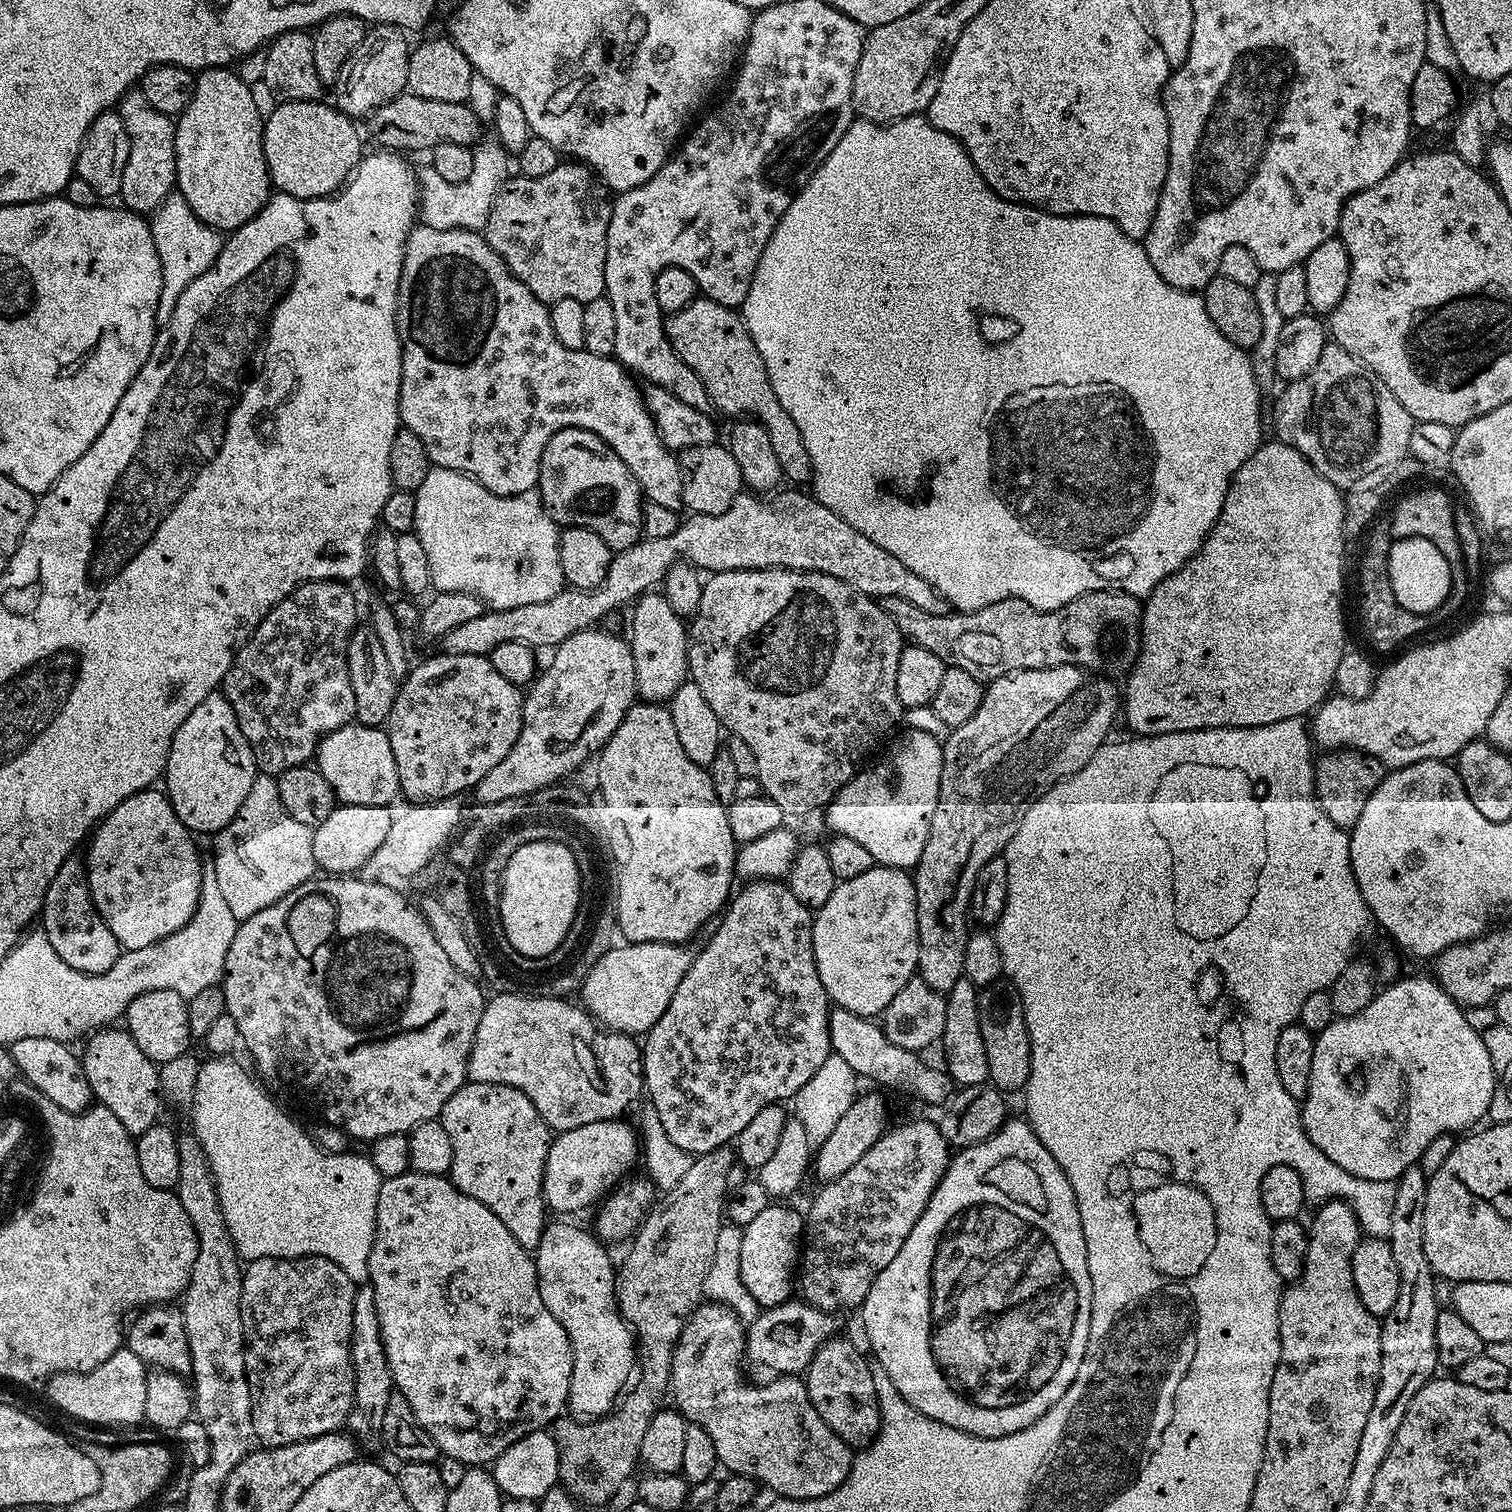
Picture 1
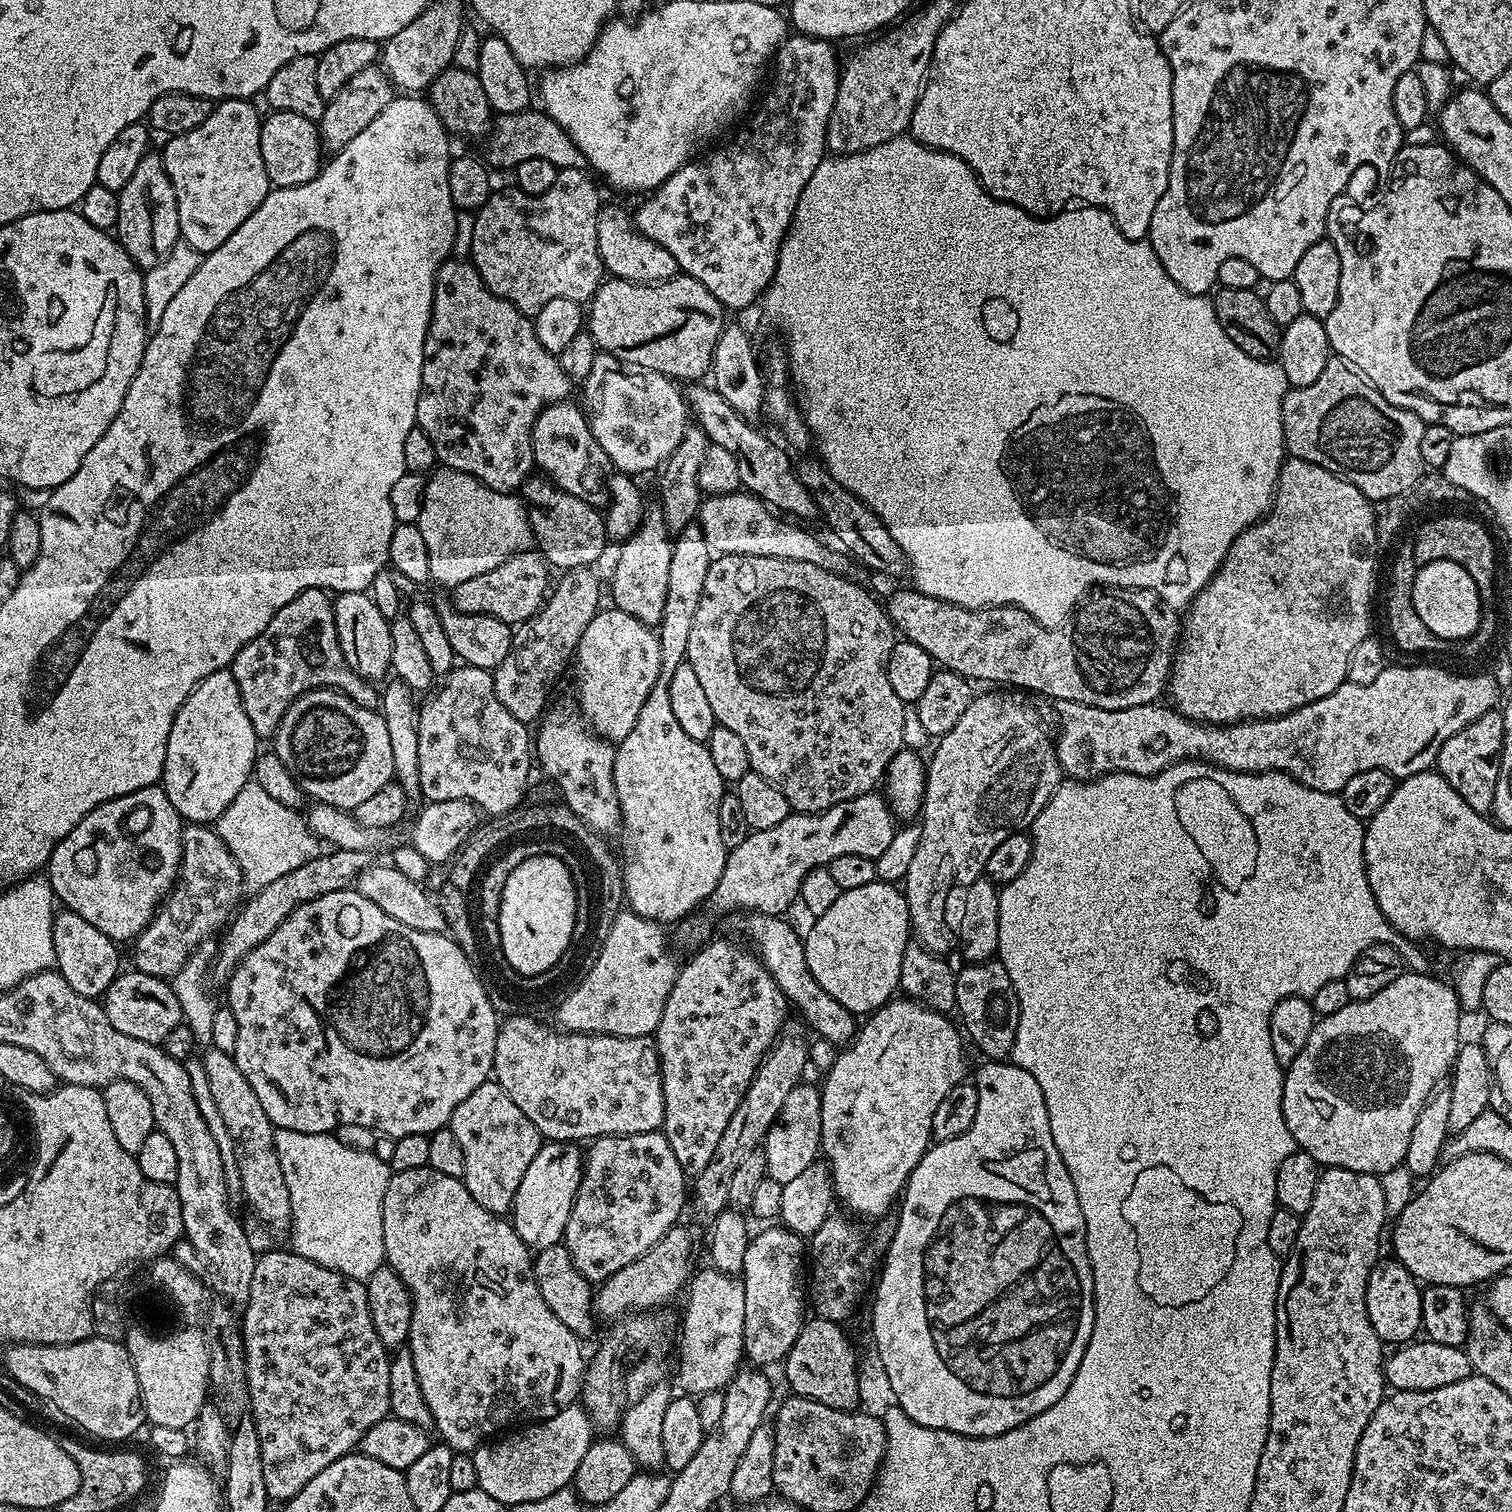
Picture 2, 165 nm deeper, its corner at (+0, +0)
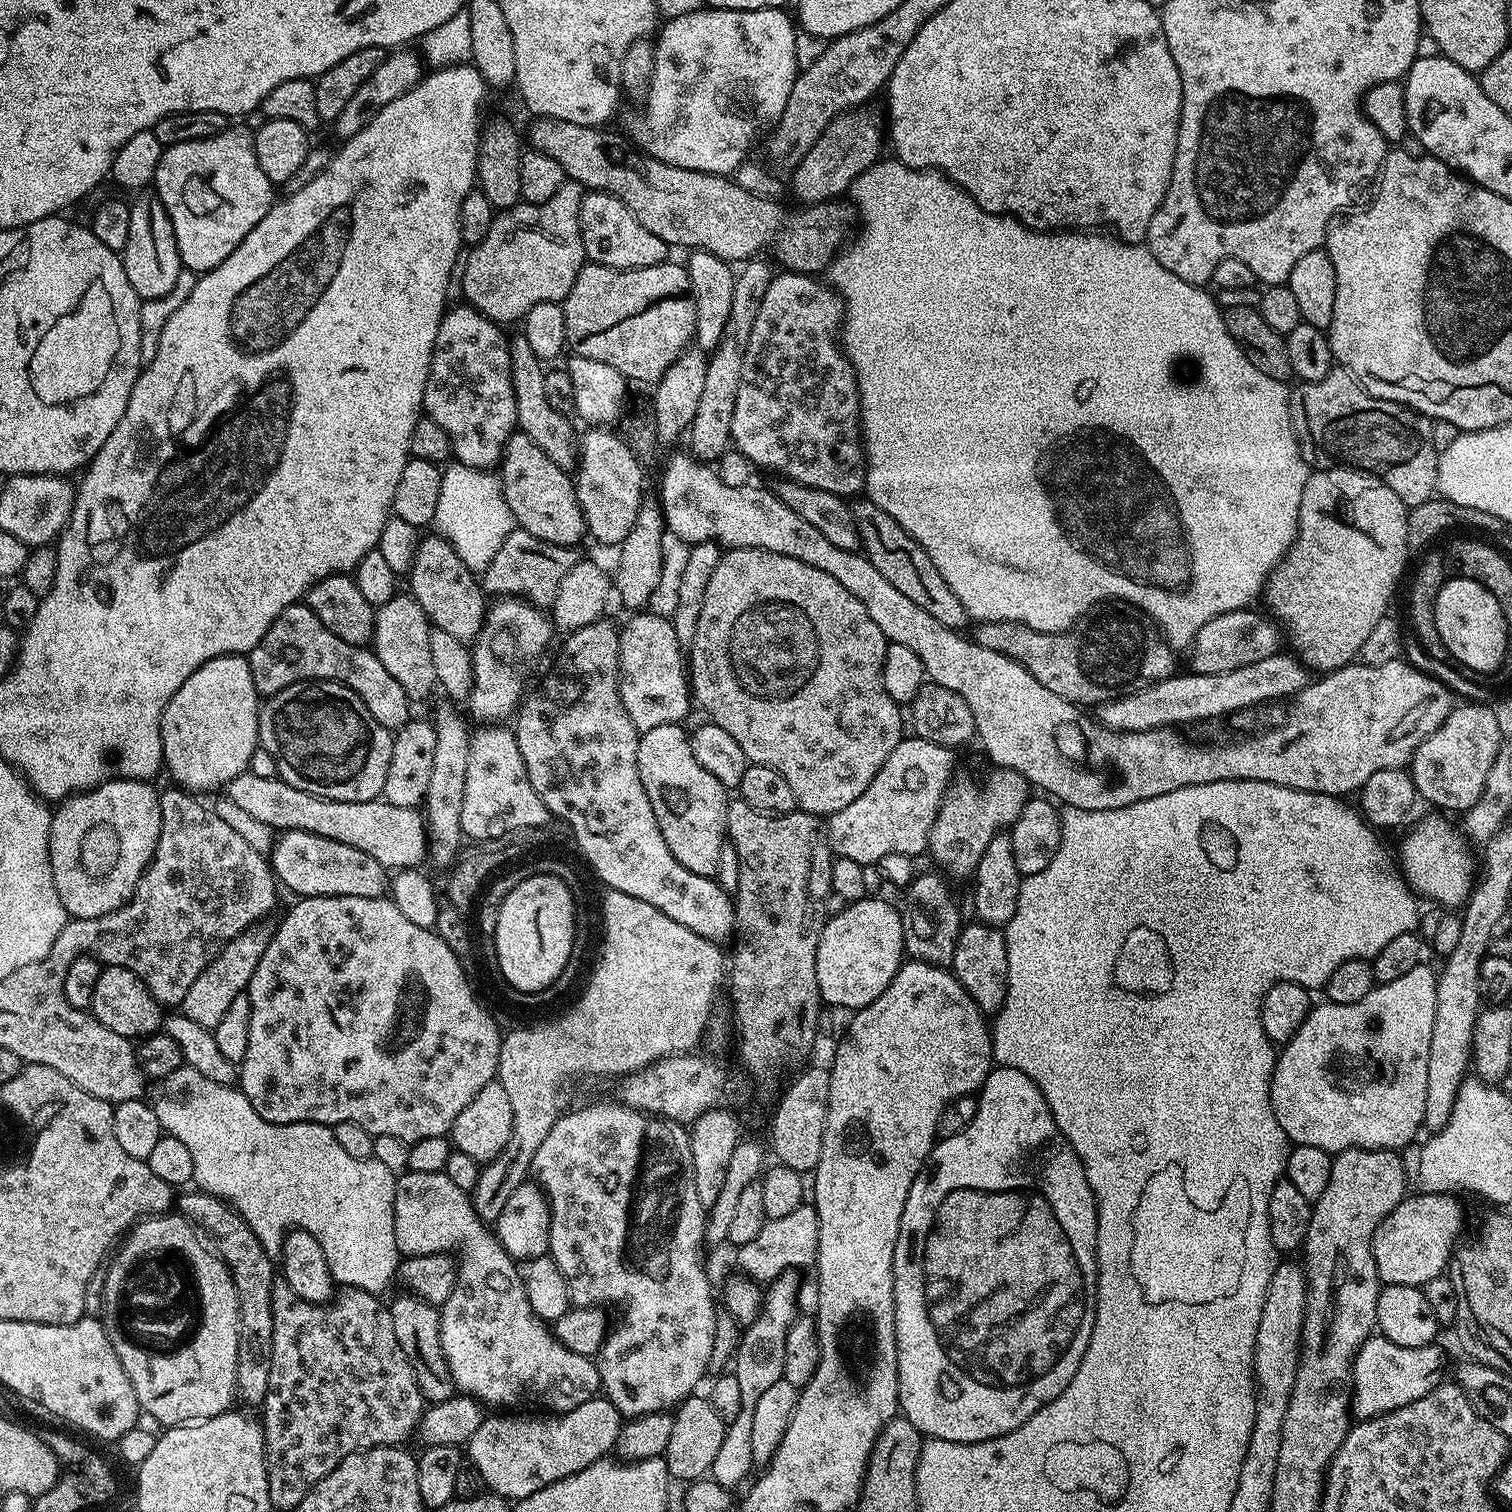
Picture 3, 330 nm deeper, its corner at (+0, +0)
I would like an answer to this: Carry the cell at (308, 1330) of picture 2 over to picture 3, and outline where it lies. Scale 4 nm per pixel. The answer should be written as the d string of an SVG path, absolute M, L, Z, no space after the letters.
M277 1282L272 1286L272 1317L274 1318L274 1338L272 1339L272 1353L270 1354L270 1382L268 1383L268 1389L264 1395L264 1403L262 1405L262 1423L264 1425L264 1449L266 1450L266 1466L268 1467L268 1485L270 1486L270 1502L273 1509L280 1510L280 1508L288 1508L288 1510L294 1510L298 1506L298 1502L302 1502L304 1495L314 1487L319 1480L326 1478L326 1474L330 1474L330 1470L334 1470L334 1466L338 1466L338 1462L342 1462L350 1454L355 1452L363 1452L366 1448L386 1448L389 1446L400 1446L405 1442L404 1439L408 1435L415 1433L420 1424L420 1417L423 1415L426 1409L426 1401L424 1396L418 1390L418 1382L414 1378L414 1372L410 1370L410 1362L406 1362L406 1354L402 1354L402 1346L398 1346L398 1338L394 1338L394 1322L390 1318L387 1307L382 1303L380 1305L381 1297L379 1295L367 1292L361 1288L349 1288L345 1287L344 1292L335 1297L334 1302L323 1304L311 1304L306 1302L302 1298L298 1298L298 1294L294 1294L294 1290L290 1290L290 1286L283 1282Z

